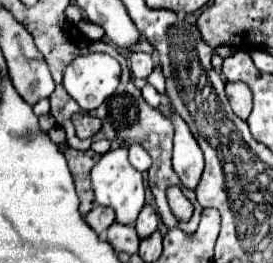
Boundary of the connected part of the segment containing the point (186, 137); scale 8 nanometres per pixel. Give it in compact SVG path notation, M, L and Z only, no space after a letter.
M171 111L171 121L175 127L173 169L185 187L195 189L201 179L201 171L203 171L203 153L201 153L195 137L191 135L189 127L175 111Z

